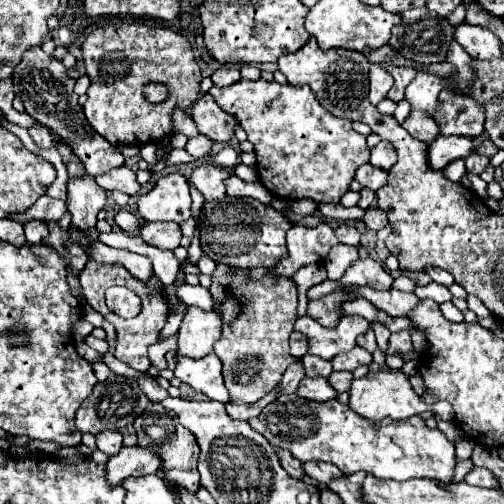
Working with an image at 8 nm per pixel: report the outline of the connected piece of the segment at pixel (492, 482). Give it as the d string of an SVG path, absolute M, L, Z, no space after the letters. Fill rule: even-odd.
M475 467L471 473L467 473L465 481L469 485L477 485L477 487L485 487L485 489L497 489L499 487L493 473L487 471L487 469L481 469L481 467Z

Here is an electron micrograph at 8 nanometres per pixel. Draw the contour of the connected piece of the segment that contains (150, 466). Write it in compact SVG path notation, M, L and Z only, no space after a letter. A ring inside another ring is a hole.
M123 447L107 461L107 481L119 485L127 477L143 477L161 469L161 457L149 447Z

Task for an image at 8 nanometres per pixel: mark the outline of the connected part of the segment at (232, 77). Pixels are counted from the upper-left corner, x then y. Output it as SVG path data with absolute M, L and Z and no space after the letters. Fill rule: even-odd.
M223 65L223 67L219 67L219 69L211 75L211 79L213 79L213 83L215 83L217 87L229 87L229 85L233 85L233 83L237 83L237 81L241 79L239 67L237 67L237 65Z

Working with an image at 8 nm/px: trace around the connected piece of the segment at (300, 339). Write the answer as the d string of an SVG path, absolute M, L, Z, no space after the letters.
M293 333L291 335L291 353L295 355L295 357L303 357L303 355L307 355L309 353L309 349L307 349L307 339L305 339L305 335L301 335L301 333Z

